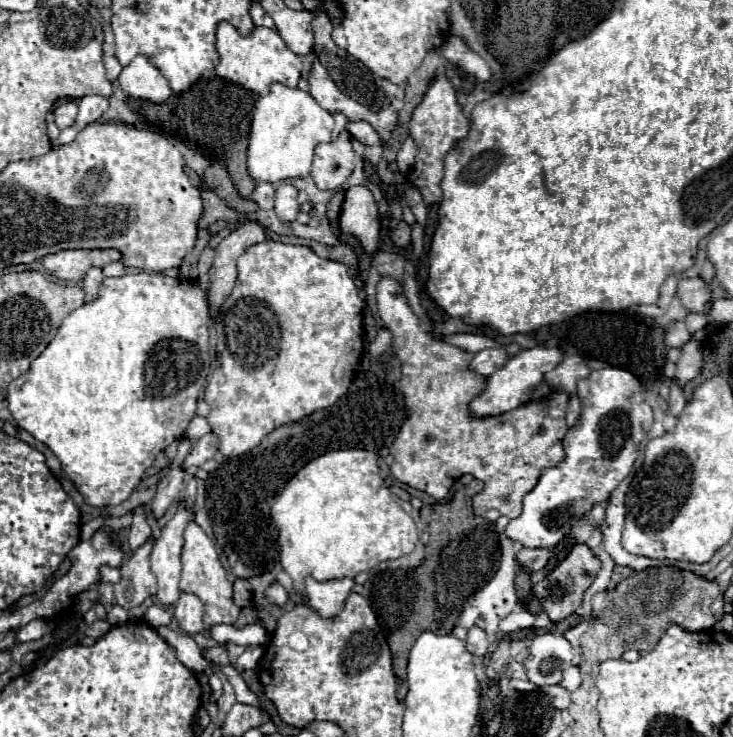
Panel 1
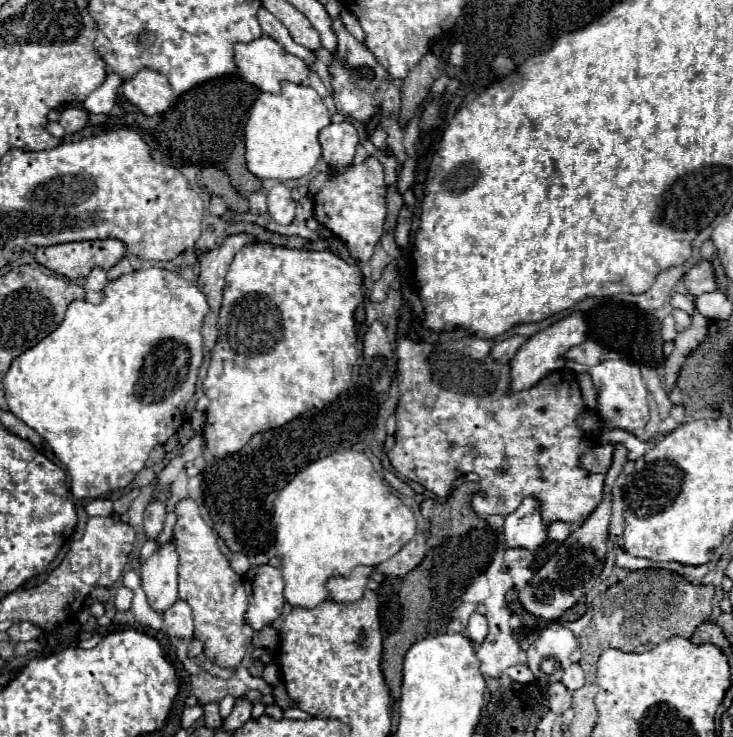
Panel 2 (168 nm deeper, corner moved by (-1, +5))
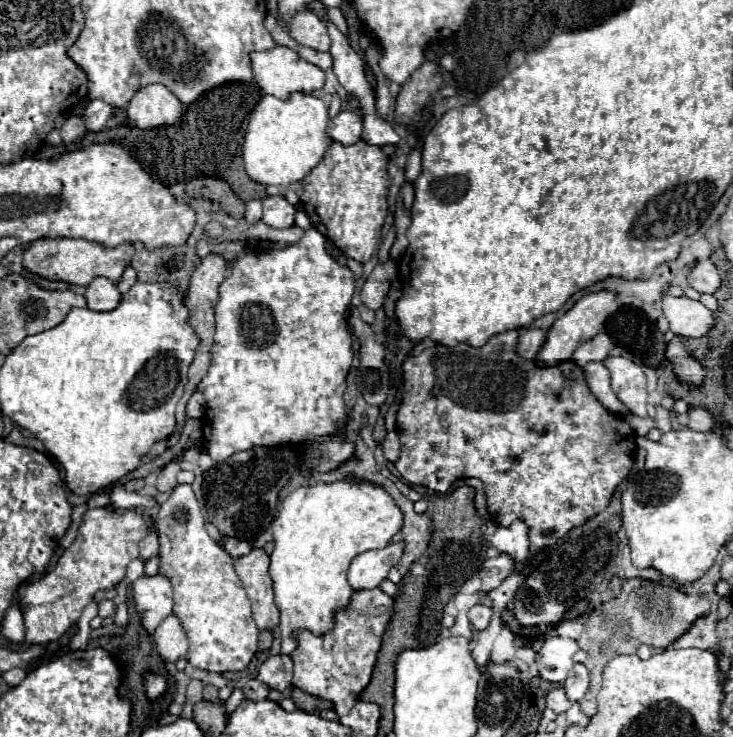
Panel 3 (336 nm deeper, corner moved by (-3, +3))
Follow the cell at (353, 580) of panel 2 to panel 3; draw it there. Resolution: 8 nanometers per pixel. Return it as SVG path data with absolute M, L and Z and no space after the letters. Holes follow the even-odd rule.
M390 542L386 548L368 550L356 556L348 570L348 582L354 590L376 588L386 576L388 570L400 560L404 554L406 542Z

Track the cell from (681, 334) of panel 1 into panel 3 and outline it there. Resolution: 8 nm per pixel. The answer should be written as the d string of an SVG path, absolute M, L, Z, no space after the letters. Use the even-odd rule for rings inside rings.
M666 294L662 304L664 316L670 322L670 330L678 336L700 338L708 334L708 330L714 326L714 314L698 300Z

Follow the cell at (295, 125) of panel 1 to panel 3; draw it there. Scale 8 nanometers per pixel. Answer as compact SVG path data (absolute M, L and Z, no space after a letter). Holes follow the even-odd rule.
M296 92L288 100L276 96L262 96L256 104L242 144L242 158L246 174L260 184L288 186L300 182L322 160L330 138L326 134L328 108L314 94Z

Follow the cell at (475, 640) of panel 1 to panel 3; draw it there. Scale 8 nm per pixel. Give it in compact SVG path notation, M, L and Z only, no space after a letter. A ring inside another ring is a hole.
M476 604L468 612L468 618L470 618L470 622L474 624L476 630L484 630L490 622L490 616L492 616L492 608L488 608L484 604Z

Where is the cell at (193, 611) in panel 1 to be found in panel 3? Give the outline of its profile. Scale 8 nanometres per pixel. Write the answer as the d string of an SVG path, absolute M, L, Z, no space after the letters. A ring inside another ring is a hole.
M168 616L154 632L154 644L156 652L166 660L166 662L176 662L178 658L184 658L188 652L188 640L186 632L176 616Z

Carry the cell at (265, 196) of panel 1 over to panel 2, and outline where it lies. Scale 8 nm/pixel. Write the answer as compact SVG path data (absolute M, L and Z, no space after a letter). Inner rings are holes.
M258 190L258 192L250 194L248 200L250 200L250 212L254 212L254 214L264 214L266 212L266 192L264 190Z

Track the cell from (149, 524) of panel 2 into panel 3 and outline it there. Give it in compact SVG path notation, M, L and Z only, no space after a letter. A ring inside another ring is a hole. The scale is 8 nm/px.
M148 532L146 538L140 542L140 560L146 562L158 554L158 534Z

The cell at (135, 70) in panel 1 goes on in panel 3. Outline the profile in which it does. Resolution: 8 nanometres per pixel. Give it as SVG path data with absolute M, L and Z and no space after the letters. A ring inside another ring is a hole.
M150 84L136 92L128 106L128 118L136 128L172 126L182 118L182 102L162 84Z

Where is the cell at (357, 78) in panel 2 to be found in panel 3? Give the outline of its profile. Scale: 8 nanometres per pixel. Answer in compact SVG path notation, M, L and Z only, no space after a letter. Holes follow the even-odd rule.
M324 8L324 16L326 16L326 20L330 22L330 24L334 24L340 32L348 32L348 28L346 28L346 20L344 20L344 16L342 16L342 12L338 10L338 8Z

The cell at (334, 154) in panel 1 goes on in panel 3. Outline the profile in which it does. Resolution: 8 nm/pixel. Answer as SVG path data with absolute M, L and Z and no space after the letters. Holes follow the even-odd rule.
M340 110L328 124L328 136L346 146L356 144L362 136L362 118L354 110Z

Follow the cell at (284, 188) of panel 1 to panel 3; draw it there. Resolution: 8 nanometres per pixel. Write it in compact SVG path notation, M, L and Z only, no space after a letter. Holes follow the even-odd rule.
M268 196L262 200L262 222L272 228L290 228L294 224L294 206L284 196Z

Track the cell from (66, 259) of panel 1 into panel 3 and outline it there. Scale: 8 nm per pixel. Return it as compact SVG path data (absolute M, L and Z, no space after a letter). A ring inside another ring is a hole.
M44 238L38 242L32 242L24 250L22 264L28 272L46 278L46 280L58 280L58 282L68 282L76 286L88 286L96 276L104 276L110 282L118 282L120 276L124 274L126 266L134 258L134 244L120 244L116 248L106 248L102 244L94 244L88 240L74 240L74 238Z

